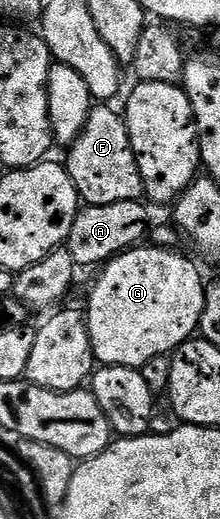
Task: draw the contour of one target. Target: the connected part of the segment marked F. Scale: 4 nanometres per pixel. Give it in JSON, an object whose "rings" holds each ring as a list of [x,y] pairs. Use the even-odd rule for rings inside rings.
{"rings":[[[95,105],[78,138],[65,151],[68,176],[78,189],[79,199],[88,206],[137,202],[143,197],[140,168],[136,164],[125,117],[110,106],[113,105]]]}

